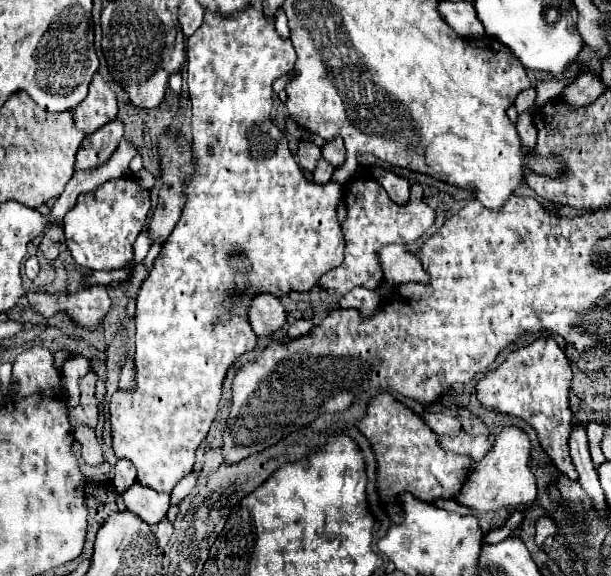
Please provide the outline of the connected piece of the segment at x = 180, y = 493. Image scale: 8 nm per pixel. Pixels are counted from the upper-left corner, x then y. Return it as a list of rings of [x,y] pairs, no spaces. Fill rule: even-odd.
[[[192,473],[192,475],[186,475],[176,487],[174,487],[174,491],[172,491],[172,497],[170,497],[170,505],[176,505],[178,501],[182,501],[190,491],[192,491],[192,487],[196,485],[196,473]]]

